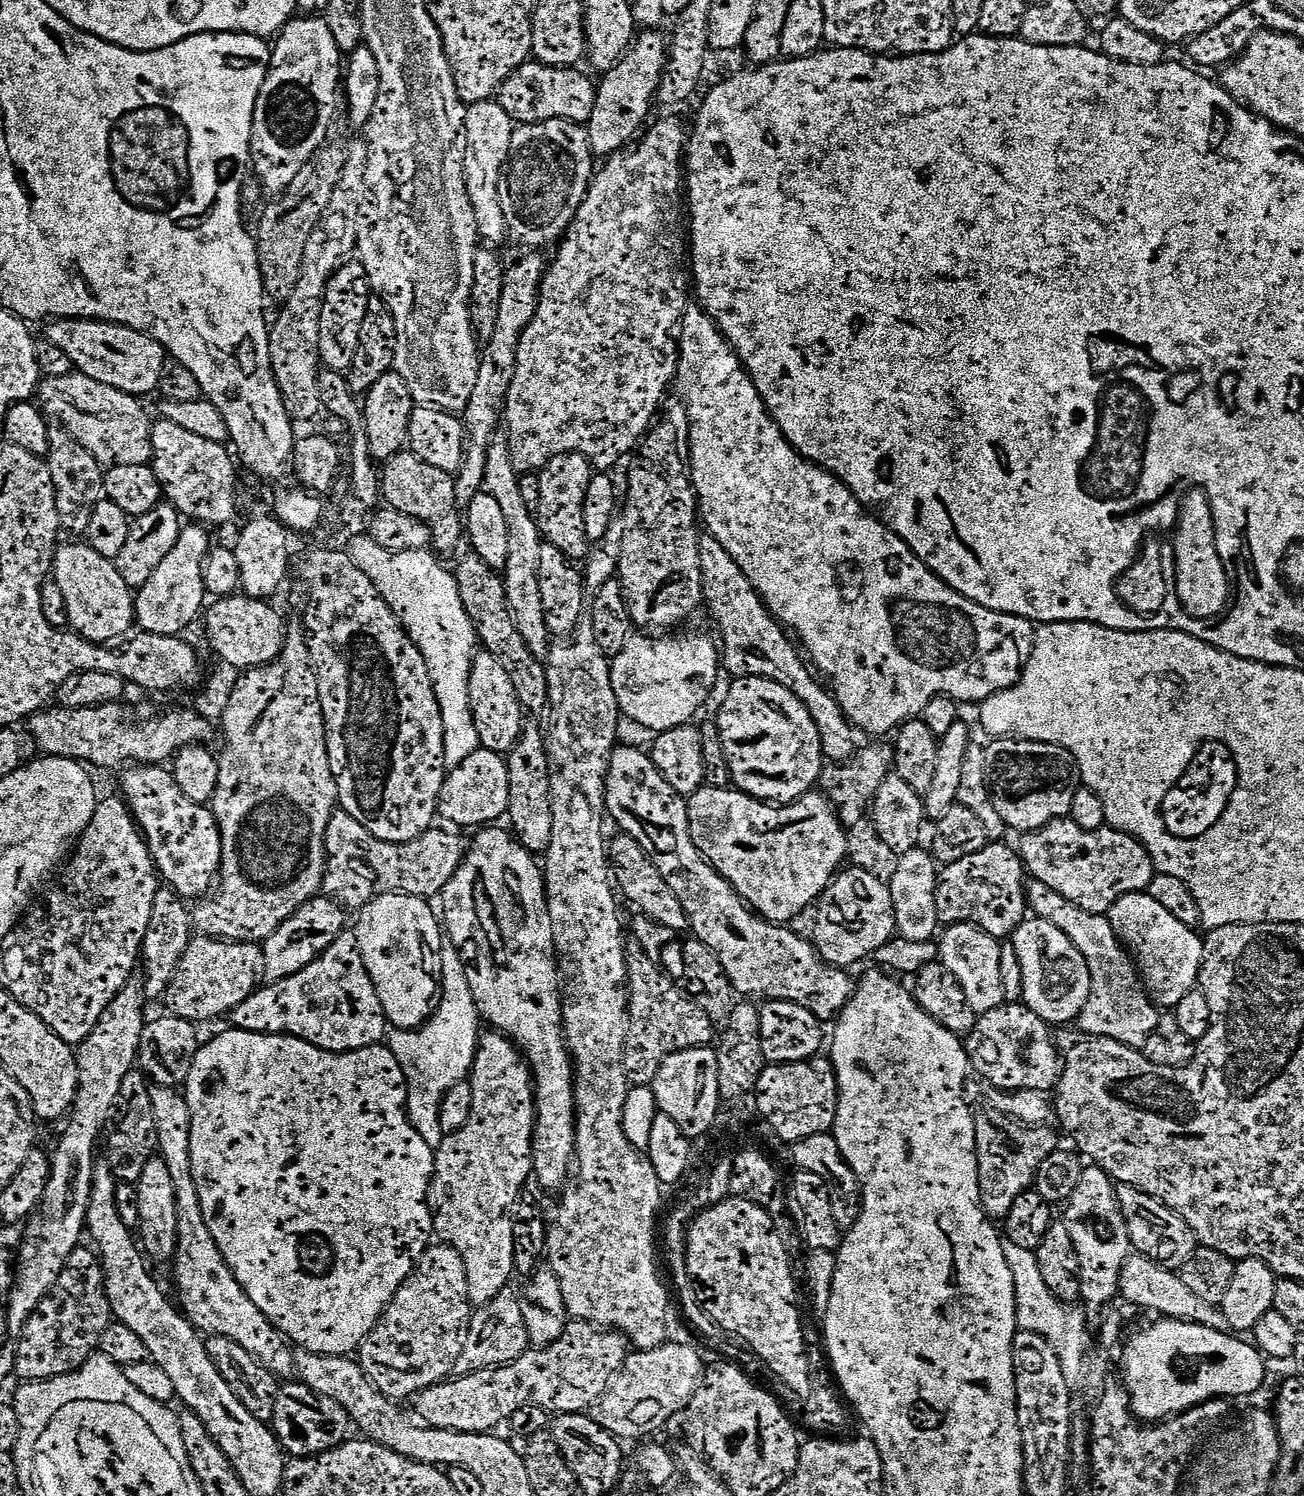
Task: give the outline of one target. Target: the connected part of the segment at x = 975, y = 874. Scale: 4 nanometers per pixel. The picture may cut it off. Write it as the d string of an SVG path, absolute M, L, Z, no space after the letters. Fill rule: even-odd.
M989 846L983 852L974 854L963 865L964 872L956 876L957 888L943 889L938 900L938 908L948 922L972 924L990 934L994 939L1003 941L1004 936L1011 932L1021 931L1020 923L1024 915L1029 914L1030 904L1024 901L1024 888L1020 883L1026 880L1026 869L1021 857L1008 848L1000 848L995 852L995 847Z

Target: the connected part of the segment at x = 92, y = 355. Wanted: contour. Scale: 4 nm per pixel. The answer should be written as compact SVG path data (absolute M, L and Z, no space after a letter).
M53 320L47 325L48 340L73 364L75 371L86 378L94 378L94 382L102 382L102 386L110 386L114 390L122 390L137 398L145 398L164 380L164 371L170 365L170 357L163 346L154 342L146 334L121 324L108 324L105 320Z

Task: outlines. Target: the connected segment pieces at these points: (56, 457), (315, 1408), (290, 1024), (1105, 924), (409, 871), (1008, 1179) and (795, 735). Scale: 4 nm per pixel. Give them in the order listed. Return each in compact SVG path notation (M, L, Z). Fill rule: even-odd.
M63 430L53 431L52 449L46 457L48 469L54 478L58 514L65 533L73 532L80 538L87 533L96 507L106 498L106 472L99 460L78 441Z
M288 1382L281 1387L270 1427L276 1433L285 1453L294 1450L294 1458L307 1458L312 1456L312 1450L326 1449L326 1446L330 1446L330 1450L341 1448L354 1436L352 1418L342 1405L315 1393L301 1382ZM302 1436L308 1438L302 1442Z
M355 935L341 936L306 970L267 986L269 988L261 987L253 992L248 1001L236 1009L235 1027L243 1032L266 1032L269 1036L285 1035L309 1040L311 1044L316 1044L327 1052L357 1052L363 1048L372 1048L375 1044L384 1044L384 1035L390 1032L388 1019L384 1017L382 1002L378 998L378 990L370 978L363 951Z
M1037 883L1035 887L1032 908L1040 915L1037 917L1058 926L1058 930L1062 930L1062 934L1066 934L1066 938L1070 938L1070 942L1074 942L1074 946L1082 950L1084 957L1098 973L1099 979L1100 976L1104 979L1104 997L1096 1009L1093 1007L1087 1013L1083 1021L1084 1028L1088 1031L1085 1033L1089 1037L1101 1036L1129 1044L1132 1048L1143 1049L1144 1043L1151 1036L1157 1035L1159 1028L1156 1027L1160 1024L1162 1012L1148 995L1148 990L1127 947L1117 938L1114 926L1107 915L1099 916L1082 910L1074 906L1074 902L1062 898L1062 894L1050 890L1045 884Z
M344 814L339 817L330 840L330 863L328 875L324 877L323 891L345 909L364 910L379 896L389 896L395 892L433 898L443 888L445 891L453 879L450 833L436 830L420 837L418 842L391 844L374 838L374 834L370 834L370 830L366 830L355 815Z
M1003 1111L975 1113L976 1117L976 1153L980 1163L980 1201L984 1204L984 1210L989 1217L1006 1218L1018 1202L1018 1198L1024 1192L1029 1191L1036 1183L1036 1172L1039 1171L1044 1159L1057 1151L1056 1136L1048 1126L1025 1126L1017 1122L1011 1116L1004 1115Z
M757 679L753 684L756 685L754 685L753 688L745 694L744 701L742 701L736 708L736 713L734 713L733 716L724 724L724 748L730 755L732 755L732 776L736 779L735 787L739 789L739 791L744 792L747 796L753 796L756 800L771 802L777 806L792 806L801 798L807 797L804 795L806 795L807 792L815 786L816 779L819 778L820 771L824 768L826 753L822 743L822 737L820 735L820 728L816 725L816 720L806 705L790 690L786 690L786 686L782 686L773 680L762 679Z

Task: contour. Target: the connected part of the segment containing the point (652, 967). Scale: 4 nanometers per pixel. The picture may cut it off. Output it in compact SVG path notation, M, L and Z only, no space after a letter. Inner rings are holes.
M633 955L629 961L630 971L630 1008L633 1013L640 1012L640 1017L635 1017L628 1033L628 1041L624 1048L624 1075L633 1085L655 1085L657 1076L662 1069L679 1055L680 1052L691 1052L693 1048L707 1048L713 1042L712 1028L714 1021L697 1006L696 1001L660 967L651 955Z

